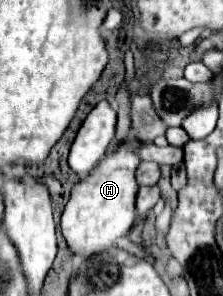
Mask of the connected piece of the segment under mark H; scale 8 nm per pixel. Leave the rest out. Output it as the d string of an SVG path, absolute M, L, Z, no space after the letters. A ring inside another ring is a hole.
M125 142L111 156L105 156L99 166L71 190L71 198L61 216L61 232L73 254L81 258L97 256L105 250L117 246L117 240L125 238L135 224L135 192L139 190L135 182L135 170L139 158L135 148L141 144Z

